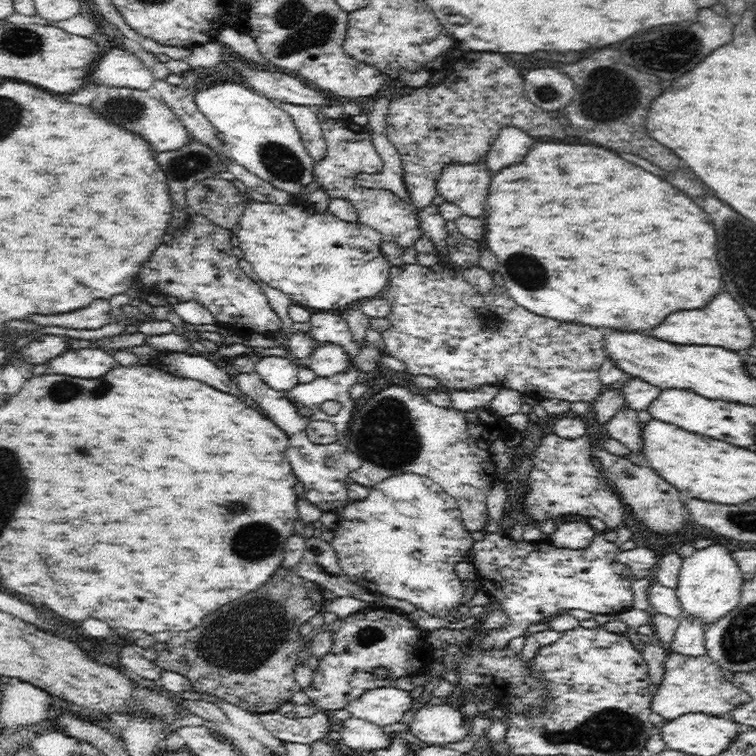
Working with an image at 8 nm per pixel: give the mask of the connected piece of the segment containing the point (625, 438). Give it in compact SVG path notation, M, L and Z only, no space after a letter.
M624 406L605 424L607 434L625 444L631 453L642 451L642 426L638 412Z

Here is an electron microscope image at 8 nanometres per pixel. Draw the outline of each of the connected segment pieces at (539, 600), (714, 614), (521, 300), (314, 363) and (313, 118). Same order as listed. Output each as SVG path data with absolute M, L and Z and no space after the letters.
M500 528L496 533L485 532L483 540L473 543L472 553L472 563L476 574L478 579L484 583L482 589L484 588L488 597L502 605L504 613L510 618L510 623L504 628L492 630L477 637L477 644L483 650L506 647L513 638L524 636L529 626L548 622L559 613L572 608L580 608L580 610L587 610L594 614L619 614L633 608L633 592L637 584L617 572L618 547L616 543L604 539L602 533L598 533L585 550L568 548L560 550L558 546L554 548L548 538L541 542L528 542L524 539L514 541L510 538L509 531Z
M714 544L696 549L690 556L682 559L677 578L675 591L681 604L682 616L698 619L706 626L718 623L740 604L744 582L740 567L726 547Z
M538 142L532 145L528 156L520 164L501 168L493 174L490 194L486 202L486 244L499 264L499 273L507 293L522 307L534 314L547 316L560 322L576 322L612 330L652 330L670 312L704 308L722 292L722 270L716 258L716 230L710 216L696 206L684 192L678 192L672 184L666 184L660 176L654 176L626 160L620 160L614 152L590 144L558 144Z
M319 344L307 360L307 367L324 378L334 376L350 366L351 357L338 344Z
M276 102L294 119L303 145L315 162L326 156L326 139L323 136L321 116L314 114L308 106L290 104L288 102Z

